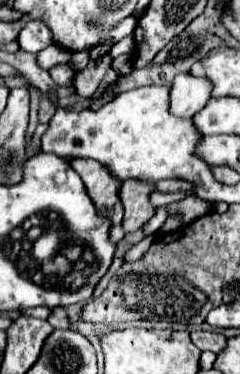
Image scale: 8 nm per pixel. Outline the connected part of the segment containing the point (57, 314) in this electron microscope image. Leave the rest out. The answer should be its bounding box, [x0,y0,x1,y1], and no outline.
[47,306,71,328]

